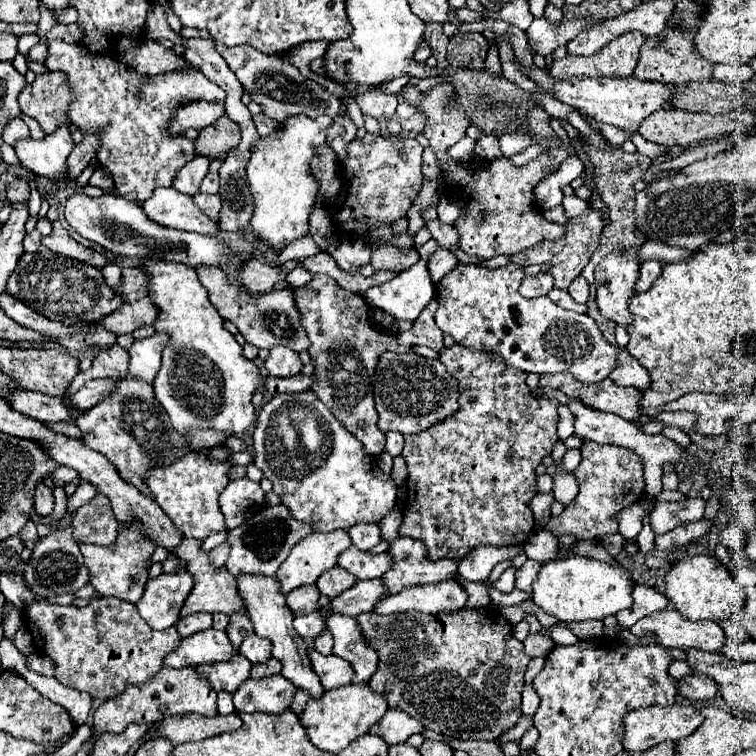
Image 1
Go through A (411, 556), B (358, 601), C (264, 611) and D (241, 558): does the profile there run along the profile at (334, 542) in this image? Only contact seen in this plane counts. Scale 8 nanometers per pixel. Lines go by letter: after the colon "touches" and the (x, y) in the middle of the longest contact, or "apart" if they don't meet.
A: apart
B: apart
C: touches (280, 585)
D: touches (290, 550)

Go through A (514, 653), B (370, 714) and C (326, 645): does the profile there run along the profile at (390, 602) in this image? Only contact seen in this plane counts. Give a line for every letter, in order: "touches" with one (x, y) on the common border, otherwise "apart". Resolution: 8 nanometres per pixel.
A: touches (419, 612)
B: apart
C: apart

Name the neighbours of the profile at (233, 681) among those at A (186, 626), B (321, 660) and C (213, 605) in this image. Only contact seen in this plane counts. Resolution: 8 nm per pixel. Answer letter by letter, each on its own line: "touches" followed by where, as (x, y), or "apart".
A: apart
B: apart
C: apart

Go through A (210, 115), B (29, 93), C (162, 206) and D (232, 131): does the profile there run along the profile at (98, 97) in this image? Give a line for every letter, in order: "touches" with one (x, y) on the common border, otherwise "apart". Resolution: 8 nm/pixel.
A: touches (186, 104)
B: touches (69, 88)
C: touches (153, 190)
D: touches (195, 147)

